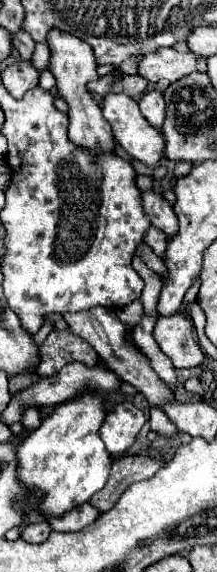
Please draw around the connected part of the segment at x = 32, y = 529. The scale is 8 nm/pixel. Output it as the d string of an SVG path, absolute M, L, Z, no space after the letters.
M40 519L36 523L30 523L24 531L22 531L22 539L28 543L44 543L50 535L50 525L46 519Z

